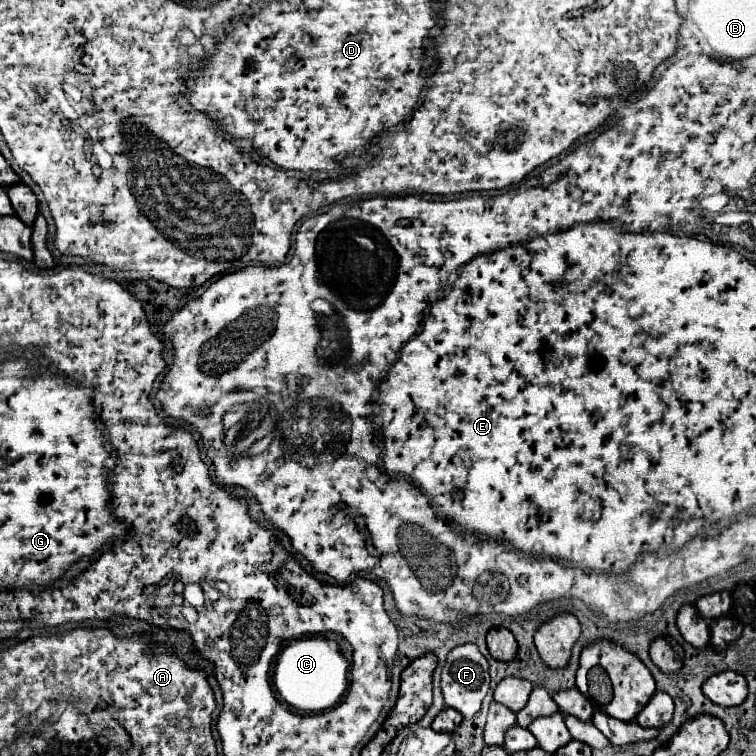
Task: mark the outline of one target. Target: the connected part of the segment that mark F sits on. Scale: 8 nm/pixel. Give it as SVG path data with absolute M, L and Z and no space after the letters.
M472 643L466 645L458 645L448 653L446 665L442 669L442 695L446 701L446 707L456 709L458 713L462 713L466 719L474 717L480 707L482 707L482 699L486 697L490 687L490 675L488 675L488 661L486 657L480 653L480 649Z

